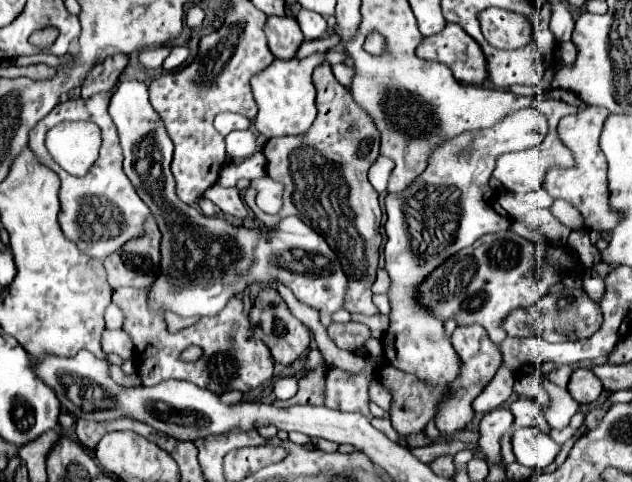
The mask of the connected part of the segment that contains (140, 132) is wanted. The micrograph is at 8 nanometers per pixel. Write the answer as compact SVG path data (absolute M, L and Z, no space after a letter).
M142 81L120 83L110 99L108 111L124 149L124 173L140 199L150 207L162 233L160 273L148 289L150 313L172 311L180 317L214 317L232 297L242 293L240 289L252 283L260 283L262 287L282 283L290 287L298 301L320 311L324 327L332 323L330 315L342 307L346 279L324 237L298 217L284 217L276 227L260 229L234 225L222 217L206 217L198 209L182 203L170 171L174 145L158 113L152 109L148 87Z

